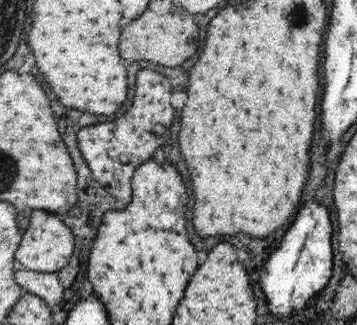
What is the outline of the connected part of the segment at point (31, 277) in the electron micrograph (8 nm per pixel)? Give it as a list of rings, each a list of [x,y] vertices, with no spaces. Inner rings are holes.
[[[16,271],[16,283],[20,283],[19,286],[24,291],[37,295],[50,307],[63,298],[64,286],[60,283],[57,272]]]

